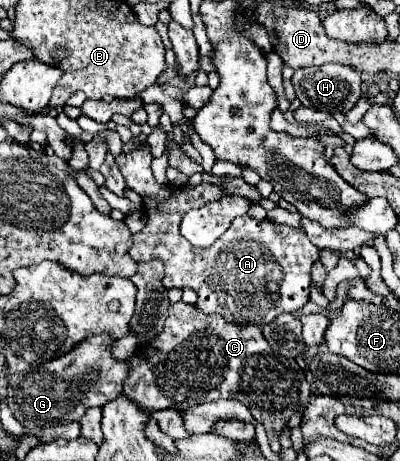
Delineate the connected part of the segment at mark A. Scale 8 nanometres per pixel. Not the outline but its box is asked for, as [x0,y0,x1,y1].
[115,147,319,327]

